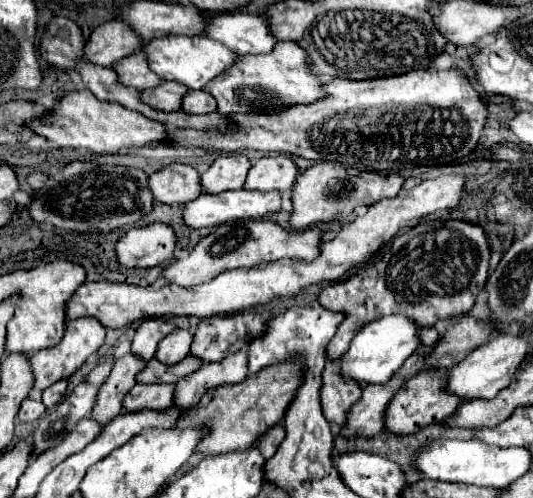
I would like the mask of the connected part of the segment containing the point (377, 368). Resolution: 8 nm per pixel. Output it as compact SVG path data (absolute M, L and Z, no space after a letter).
M399 313L381 317L357 331L349 351L341 357L341 369L347 377L353 377L359 383L385 383L419 345L419 325L411 317L401 317Z

